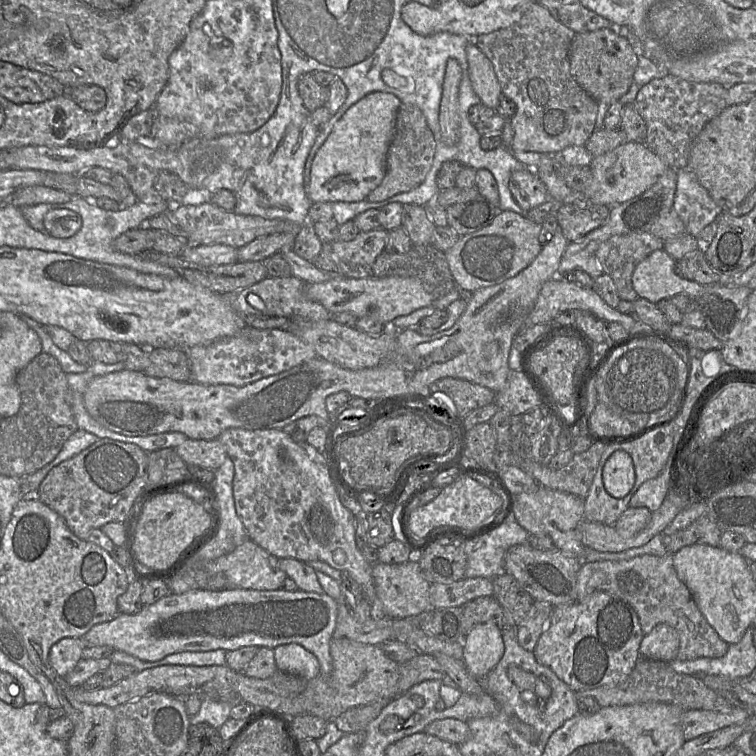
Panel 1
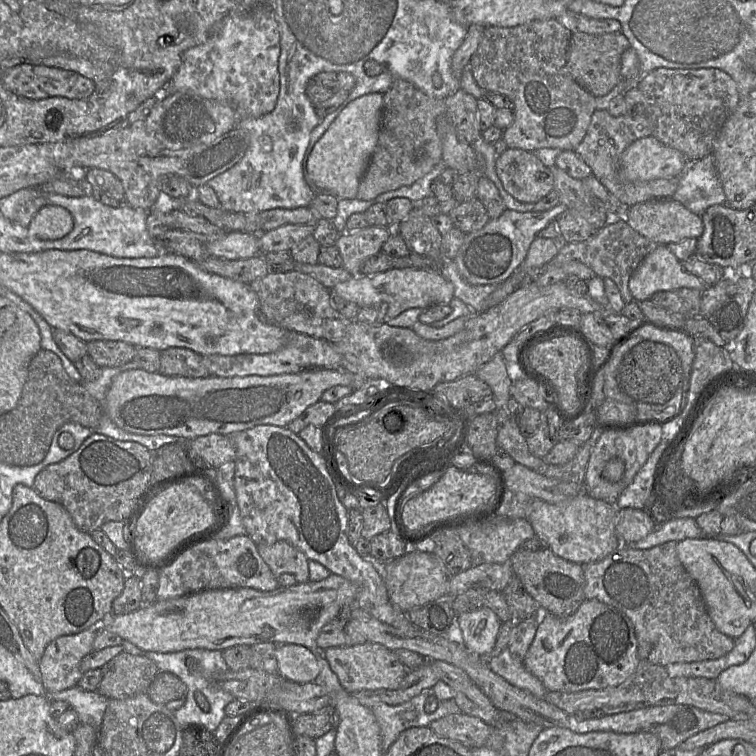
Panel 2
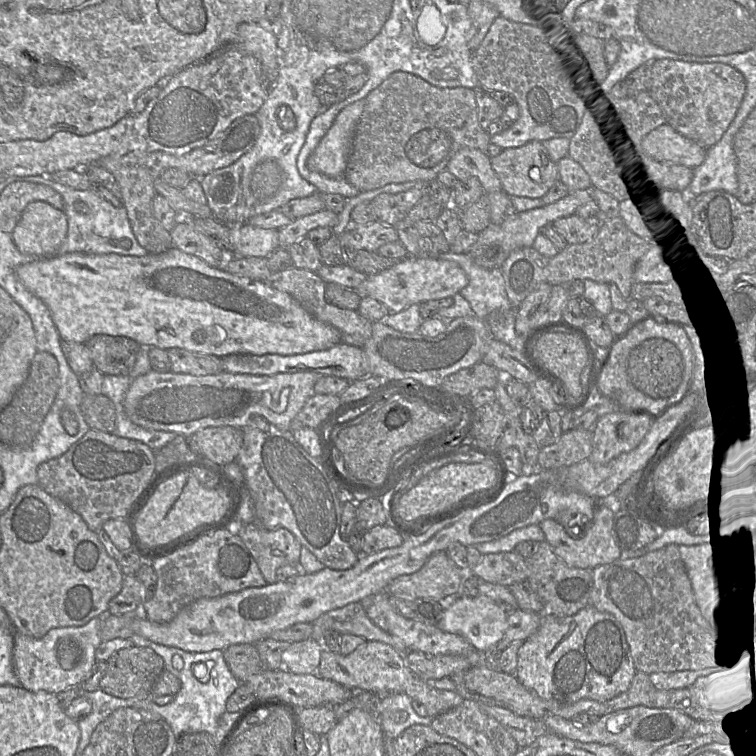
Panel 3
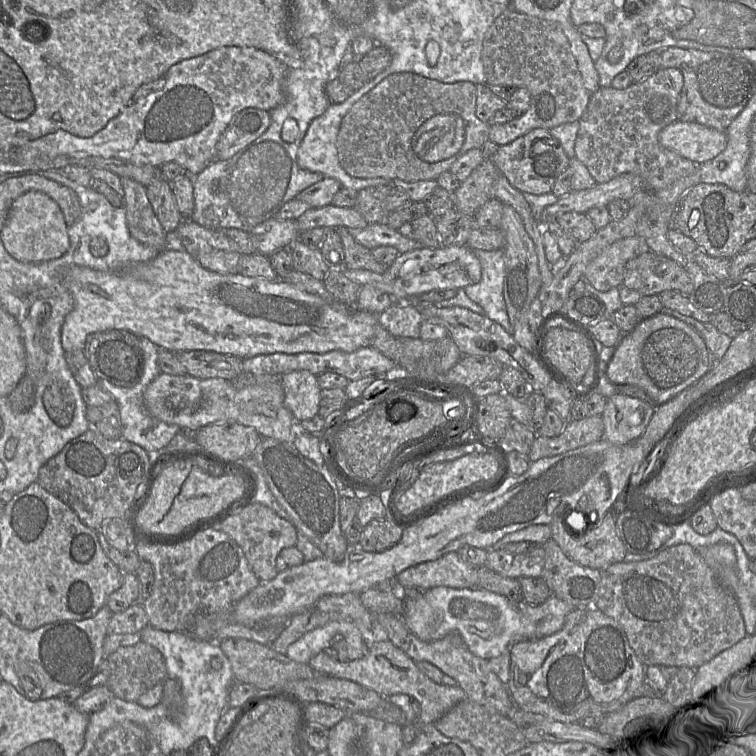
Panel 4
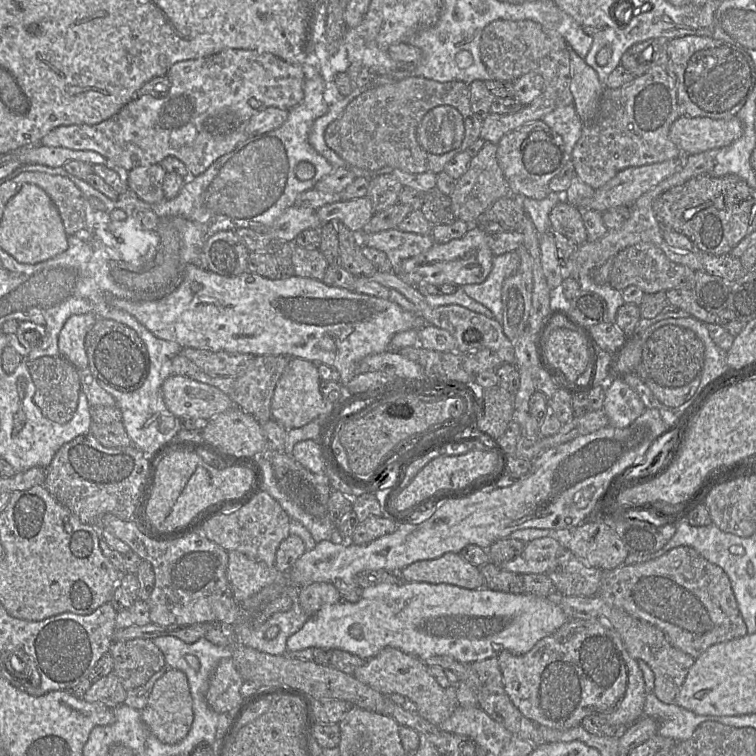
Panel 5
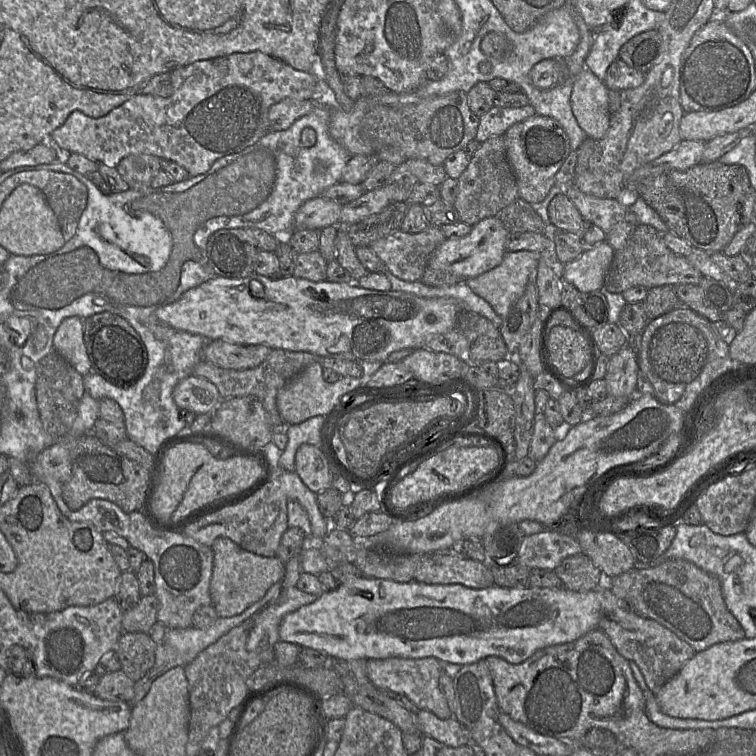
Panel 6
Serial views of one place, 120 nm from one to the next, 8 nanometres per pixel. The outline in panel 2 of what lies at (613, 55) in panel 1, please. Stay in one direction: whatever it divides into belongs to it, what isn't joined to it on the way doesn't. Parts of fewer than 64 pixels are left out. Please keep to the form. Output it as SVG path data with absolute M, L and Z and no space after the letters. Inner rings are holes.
M622 32L593 35L574 33L568 47L568 66L576 81L595 97L607 95L621 80L621 57L630 48Z

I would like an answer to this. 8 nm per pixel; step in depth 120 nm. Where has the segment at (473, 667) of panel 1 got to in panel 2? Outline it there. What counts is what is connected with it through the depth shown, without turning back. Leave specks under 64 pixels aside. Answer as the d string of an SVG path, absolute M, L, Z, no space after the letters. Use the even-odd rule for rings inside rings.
M489 608L464 612L457 616L461 629L461 643L478 655L489 655L493 650L502 622Z

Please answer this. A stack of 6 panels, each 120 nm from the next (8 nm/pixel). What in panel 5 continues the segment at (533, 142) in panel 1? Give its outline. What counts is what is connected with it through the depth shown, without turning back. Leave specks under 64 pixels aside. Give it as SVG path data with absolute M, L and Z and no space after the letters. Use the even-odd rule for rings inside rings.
M495 20L483 31L480 52L481 59L494 80L514 82L531 71L538 72L544 79L544 89L540 96L519 112L513 114L490 113L483 120L481 139L498 144L507 133L530 122L542 120L546 114L559 107L574 105L574 98L570 90L570 48L556 31L547 29L531 20Z

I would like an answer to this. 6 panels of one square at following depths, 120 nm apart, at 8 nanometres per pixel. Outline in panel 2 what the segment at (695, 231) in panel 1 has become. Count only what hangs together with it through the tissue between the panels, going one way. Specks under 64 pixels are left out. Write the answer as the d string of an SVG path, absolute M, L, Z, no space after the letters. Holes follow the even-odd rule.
M712 154L689 162L677 180L678 186L672 198L700 217L710 206L726 204Z

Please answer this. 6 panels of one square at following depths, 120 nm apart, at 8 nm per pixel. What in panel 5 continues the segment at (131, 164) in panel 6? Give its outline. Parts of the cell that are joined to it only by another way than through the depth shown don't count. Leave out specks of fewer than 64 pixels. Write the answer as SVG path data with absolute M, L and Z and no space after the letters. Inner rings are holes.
M161 164L136 167L125 174L128 188L141 200L156 204L165 199L163 180L166 170Z

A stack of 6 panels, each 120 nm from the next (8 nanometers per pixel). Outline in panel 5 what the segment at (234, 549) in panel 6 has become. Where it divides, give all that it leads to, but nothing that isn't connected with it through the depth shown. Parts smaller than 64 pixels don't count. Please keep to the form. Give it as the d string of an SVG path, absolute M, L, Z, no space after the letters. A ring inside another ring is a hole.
M228 551L227 579L238 602L247 600L271 584L280 572L275 566L253 560L238 551Z

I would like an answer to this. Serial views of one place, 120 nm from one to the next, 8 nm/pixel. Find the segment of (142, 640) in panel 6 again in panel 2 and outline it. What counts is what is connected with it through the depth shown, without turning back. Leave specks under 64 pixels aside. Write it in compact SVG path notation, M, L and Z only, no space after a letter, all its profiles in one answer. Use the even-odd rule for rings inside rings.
M125 651L112 658L102 670L103 679L97 691L108 699L125 699L147 693L159 673L151 659Z

